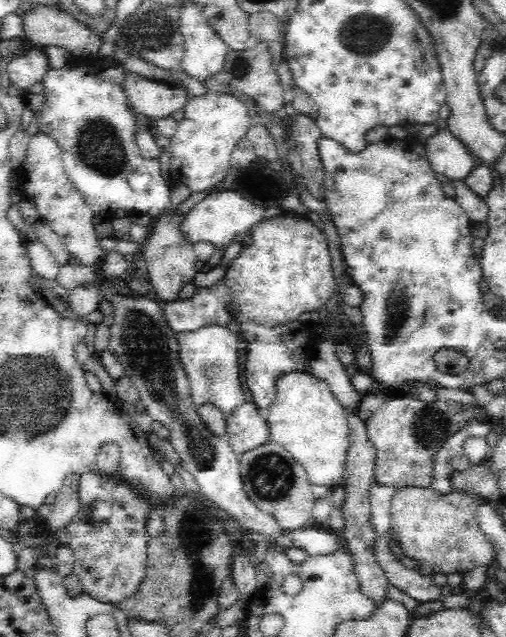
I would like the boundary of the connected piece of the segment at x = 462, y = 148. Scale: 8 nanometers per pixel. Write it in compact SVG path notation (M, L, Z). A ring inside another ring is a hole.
M449 127L431 135L425 143L425 151L435 173L449 177L449 181L465 181L473 171L485 165L469 143L459 139Z

